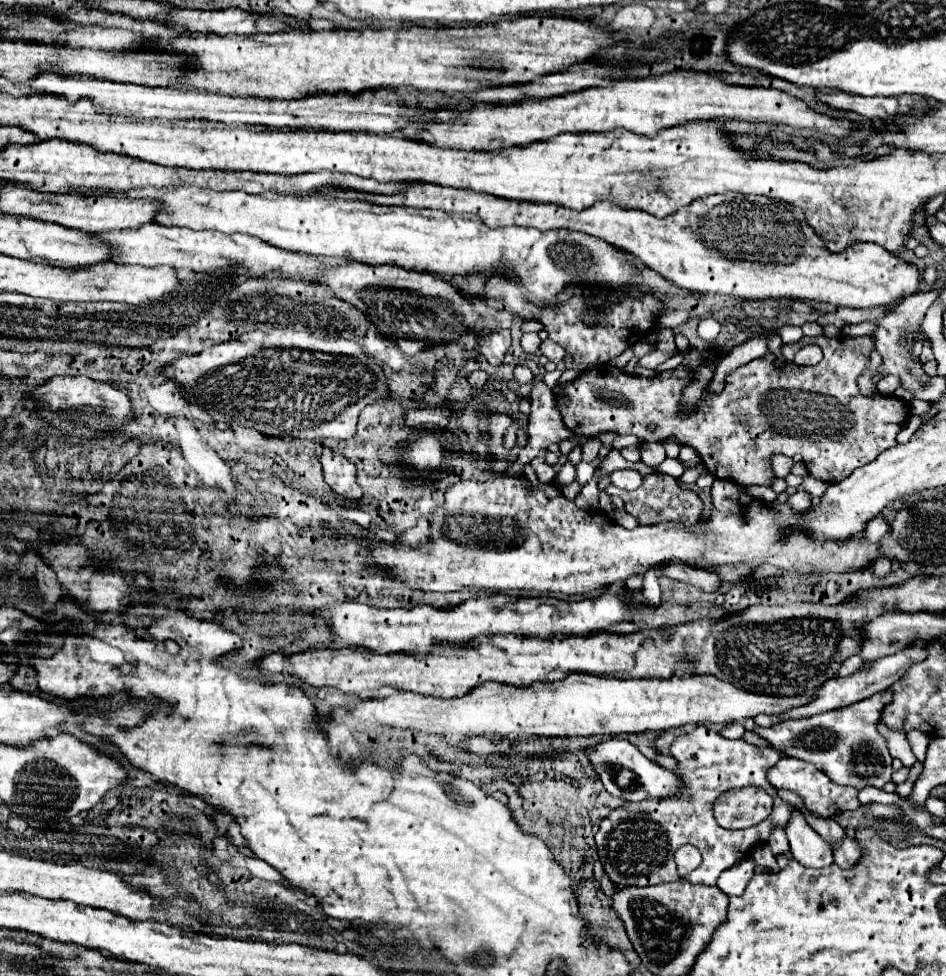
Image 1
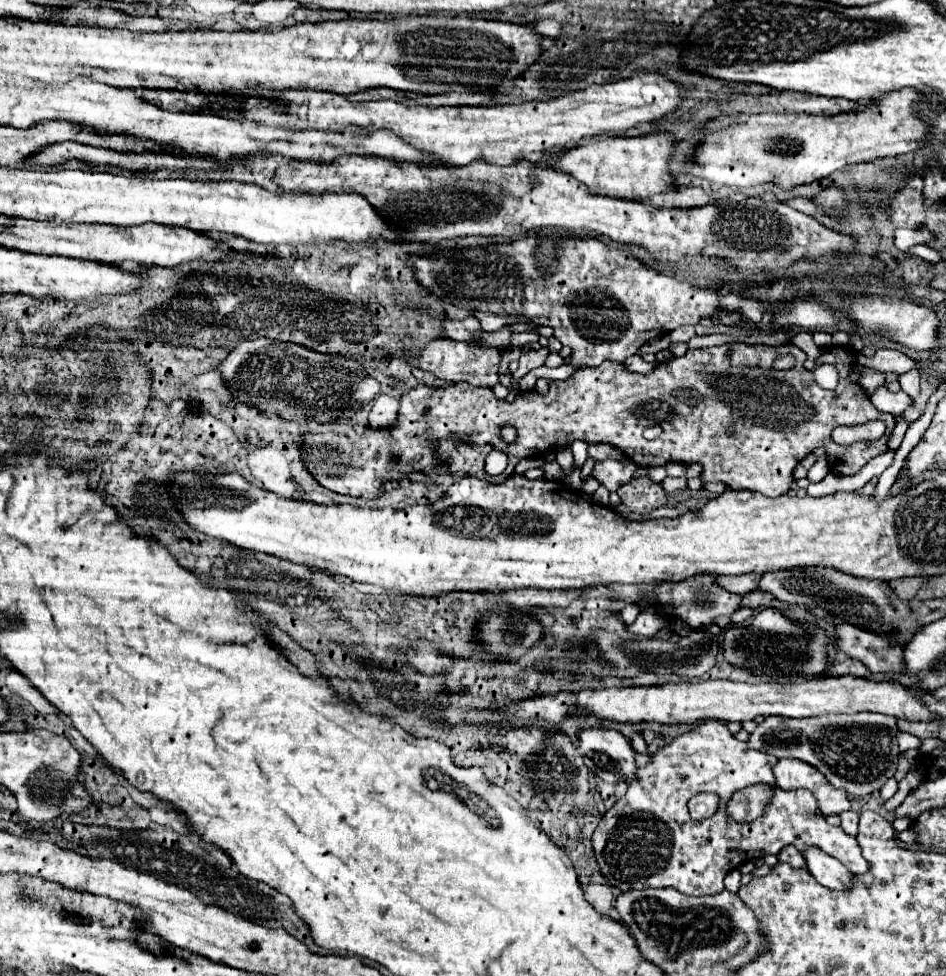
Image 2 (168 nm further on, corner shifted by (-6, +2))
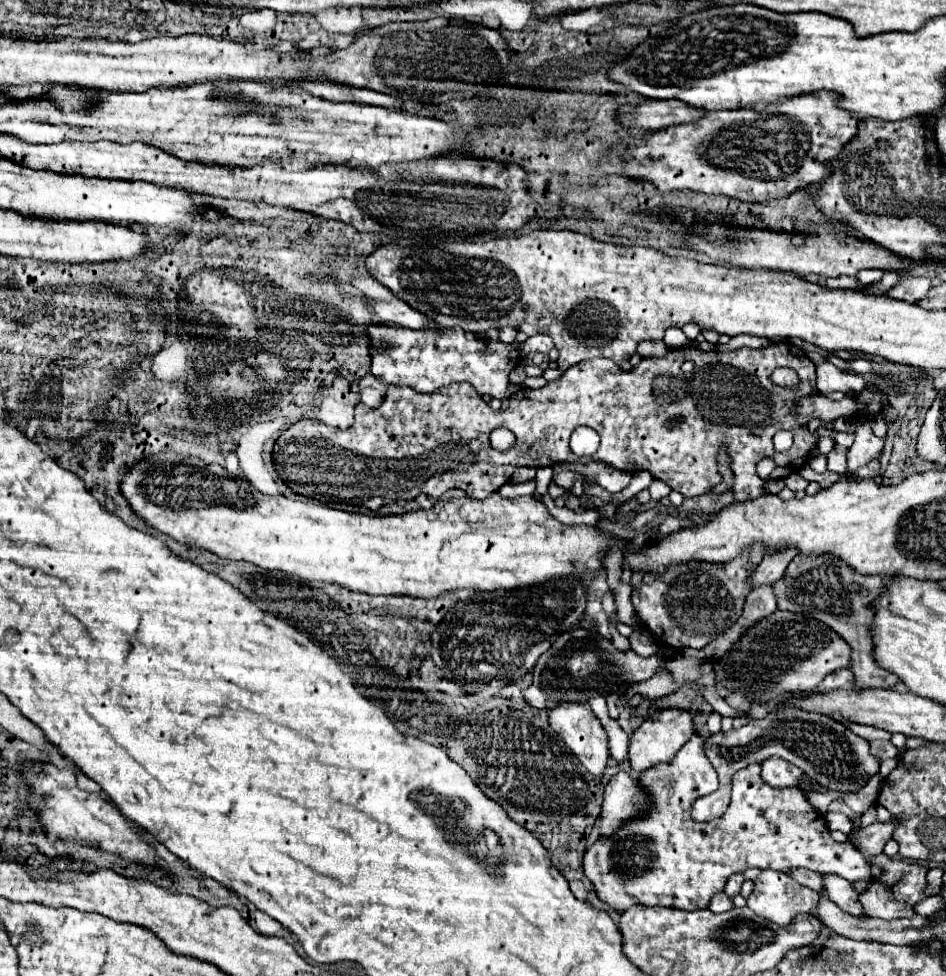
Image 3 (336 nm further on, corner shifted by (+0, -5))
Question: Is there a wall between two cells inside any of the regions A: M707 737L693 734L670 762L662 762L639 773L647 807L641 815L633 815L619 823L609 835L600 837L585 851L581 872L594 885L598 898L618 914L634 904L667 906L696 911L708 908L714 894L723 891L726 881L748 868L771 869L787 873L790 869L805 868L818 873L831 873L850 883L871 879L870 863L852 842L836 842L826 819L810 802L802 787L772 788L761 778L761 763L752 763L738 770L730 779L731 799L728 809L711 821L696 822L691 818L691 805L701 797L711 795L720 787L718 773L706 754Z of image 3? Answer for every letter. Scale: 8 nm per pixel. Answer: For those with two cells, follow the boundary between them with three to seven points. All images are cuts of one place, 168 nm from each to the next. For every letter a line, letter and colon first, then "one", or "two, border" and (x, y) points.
A: one

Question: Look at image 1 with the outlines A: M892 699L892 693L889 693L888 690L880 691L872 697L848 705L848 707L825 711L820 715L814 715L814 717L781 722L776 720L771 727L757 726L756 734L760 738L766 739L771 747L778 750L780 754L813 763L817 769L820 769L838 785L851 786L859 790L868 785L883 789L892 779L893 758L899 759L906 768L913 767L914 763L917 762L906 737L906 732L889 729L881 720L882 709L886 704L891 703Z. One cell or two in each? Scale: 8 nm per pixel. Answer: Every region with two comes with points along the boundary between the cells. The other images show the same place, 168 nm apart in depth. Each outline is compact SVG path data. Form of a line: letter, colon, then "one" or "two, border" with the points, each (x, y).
A: two, border (880, 719), (876, 724), (876, 730), (885, 741), (887, 750), (892, 758)

